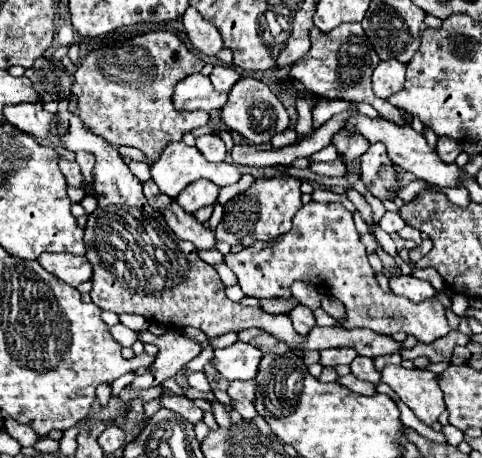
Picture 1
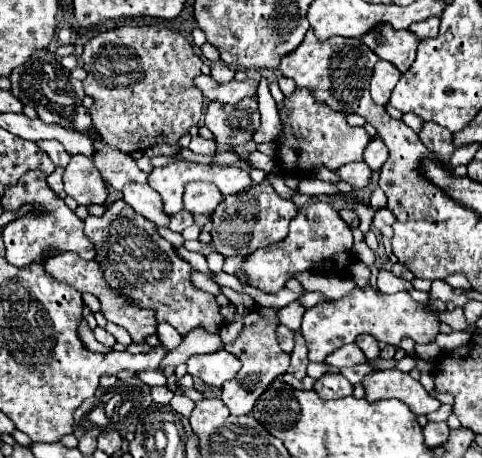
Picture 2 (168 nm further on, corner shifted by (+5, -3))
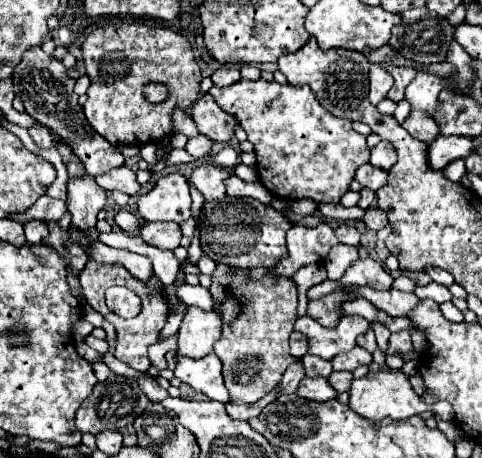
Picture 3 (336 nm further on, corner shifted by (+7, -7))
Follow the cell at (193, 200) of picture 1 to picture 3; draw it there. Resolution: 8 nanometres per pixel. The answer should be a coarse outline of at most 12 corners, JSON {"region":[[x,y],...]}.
{"region":[[203,163],[189,181],[205,201],[225,199],[225,179],[231,171]]}

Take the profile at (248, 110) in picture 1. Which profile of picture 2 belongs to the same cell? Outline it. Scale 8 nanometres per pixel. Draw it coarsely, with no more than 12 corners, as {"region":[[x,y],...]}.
{"region":[[257,99],[209,103],[205,127],[219,147],[253,139],[261,125]]}

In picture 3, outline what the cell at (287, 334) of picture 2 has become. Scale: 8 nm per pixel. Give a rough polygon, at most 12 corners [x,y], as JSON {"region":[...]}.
{"region":[[301,333],[291,335],[291,353],[303,357],[309,353],[307,339]]}

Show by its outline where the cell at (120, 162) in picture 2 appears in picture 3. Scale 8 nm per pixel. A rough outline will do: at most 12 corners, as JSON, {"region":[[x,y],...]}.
{"region":[[29,47],[13,71],[25,111],[95,177],[125,157],[87,123],[63,63]]}

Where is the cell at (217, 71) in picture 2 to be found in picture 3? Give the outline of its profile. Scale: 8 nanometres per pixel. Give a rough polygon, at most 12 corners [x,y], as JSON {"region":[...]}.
{"region":[[223,65],[211,75],[217,87],[241,79],[237,65]]}

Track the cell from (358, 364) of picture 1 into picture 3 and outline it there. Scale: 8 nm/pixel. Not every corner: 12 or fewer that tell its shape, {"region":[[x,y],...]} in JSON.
{"region":[[335,373],[329,383],[337,393],[349,389],[351,373]]}

